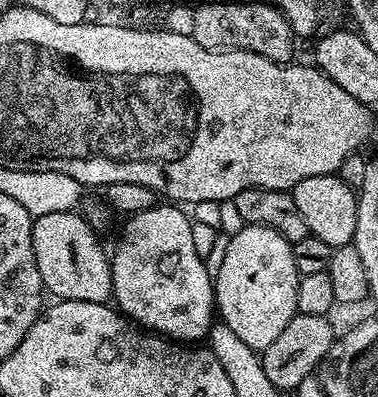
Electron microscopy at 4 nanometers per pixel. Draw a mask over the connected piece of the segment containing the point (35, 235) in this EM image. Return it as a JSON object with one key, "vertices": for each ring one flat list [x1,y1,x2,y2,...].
{"vertices":[[75,210,38,215,32,221,32,244,45,292,57,300,108,303,112,299,112,264,92,227]]}

